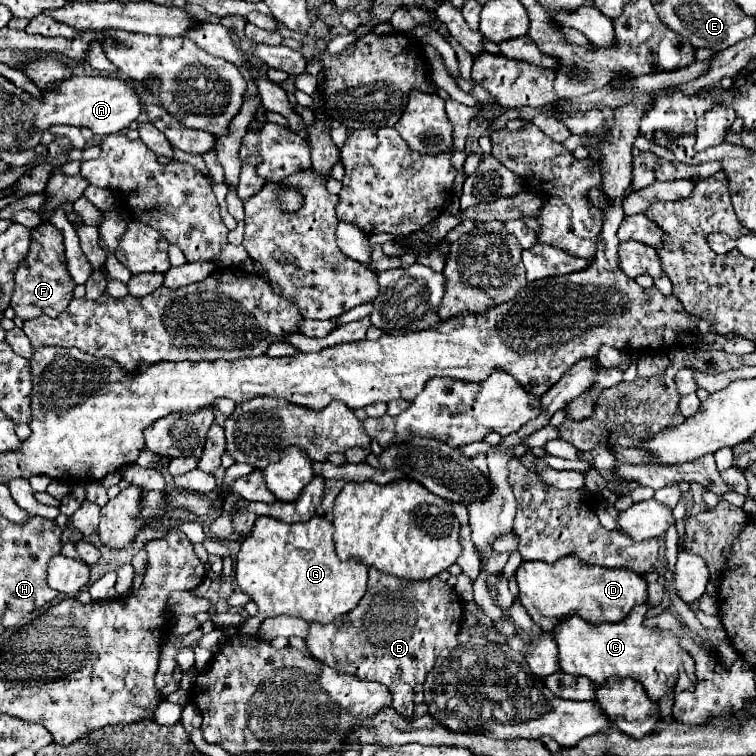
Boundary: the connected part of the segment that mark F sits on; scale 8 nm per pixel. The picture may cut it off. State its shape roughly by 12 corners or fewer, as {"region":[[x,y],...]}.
{"region":[[43,222],[15,272],[21,320],[57,318],[76,284],[63,234]]}

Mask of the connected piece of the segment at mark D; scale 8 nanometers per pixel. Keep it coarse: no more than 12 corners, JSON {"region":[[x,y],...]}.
{"region":[[521,562],[519,602],[549,634],[573,614],[625,620],[645,602],[637,572]]}

